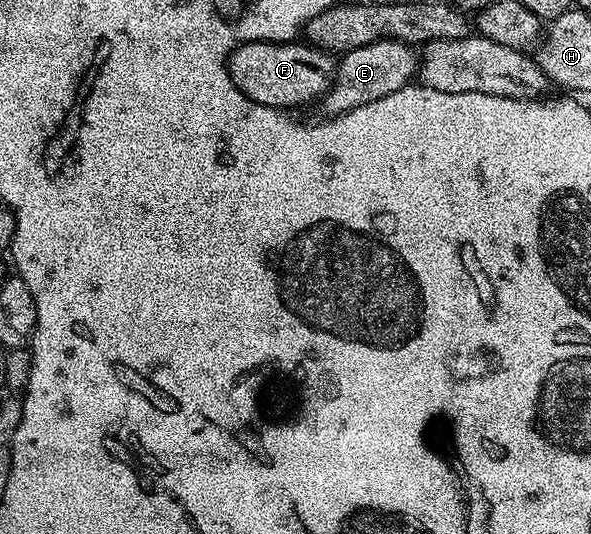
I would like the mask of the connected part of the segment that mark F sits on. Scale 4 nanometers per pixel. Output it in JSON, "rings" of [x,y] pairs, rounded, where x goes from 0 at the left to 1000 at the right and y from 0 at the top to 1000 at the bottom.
{"rings":[[[431,75],[423,82],[406,82],[386,107],[386,137],[396,161],[403,161],[403,169],[409,169],[416,184],[443,199],[475,206],[508,202],[526,187],[540,189],[562,163],[569,124],[570,114],[547,90],[519,79],[469,82],[452,75]]]}

